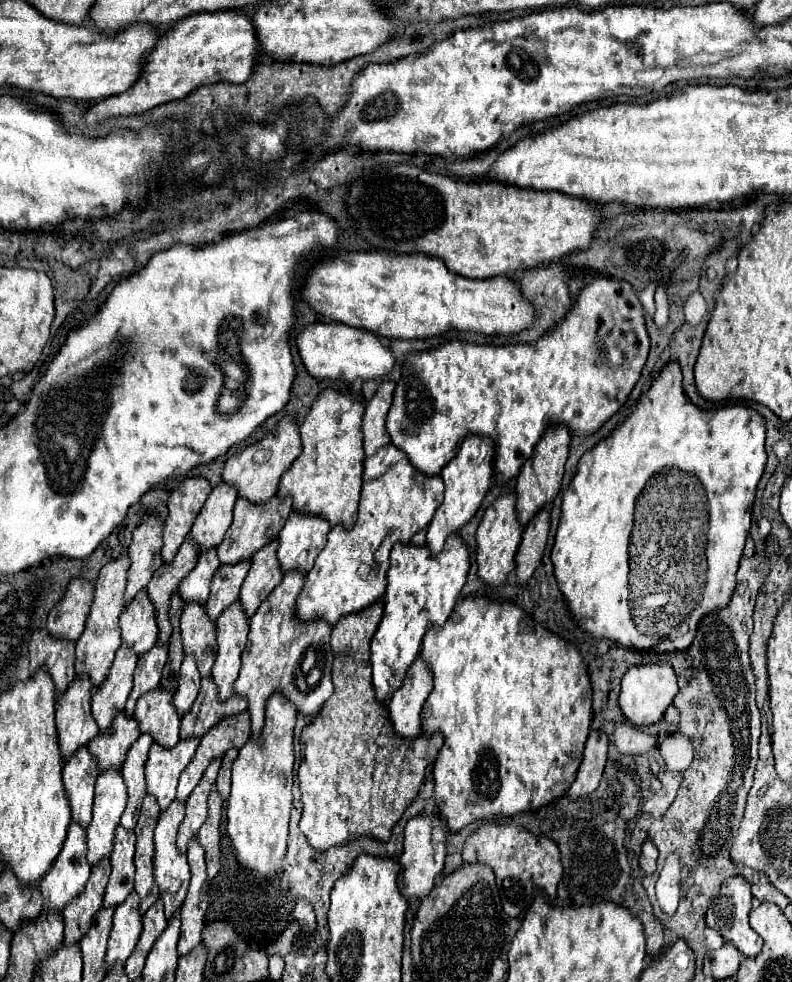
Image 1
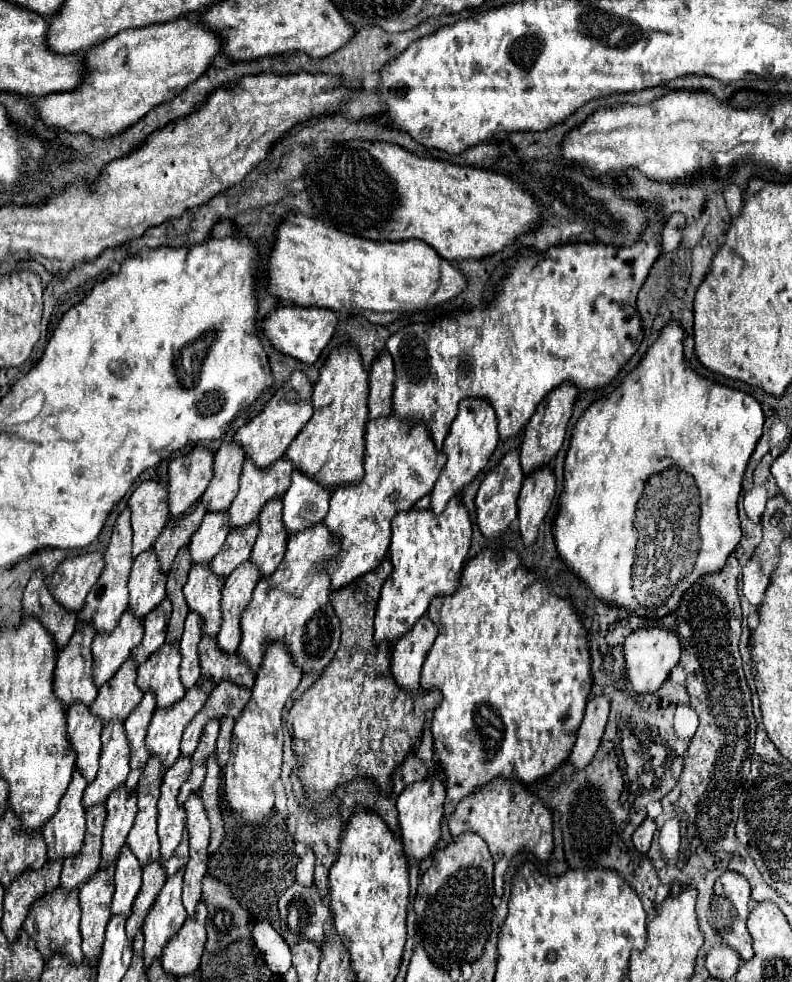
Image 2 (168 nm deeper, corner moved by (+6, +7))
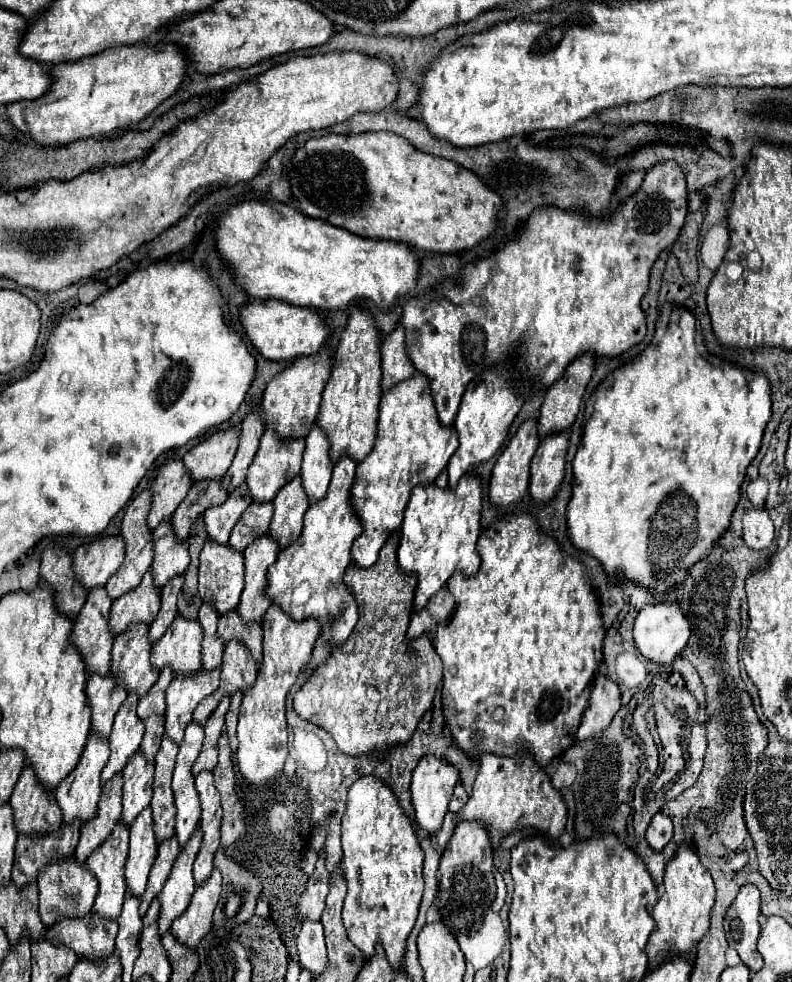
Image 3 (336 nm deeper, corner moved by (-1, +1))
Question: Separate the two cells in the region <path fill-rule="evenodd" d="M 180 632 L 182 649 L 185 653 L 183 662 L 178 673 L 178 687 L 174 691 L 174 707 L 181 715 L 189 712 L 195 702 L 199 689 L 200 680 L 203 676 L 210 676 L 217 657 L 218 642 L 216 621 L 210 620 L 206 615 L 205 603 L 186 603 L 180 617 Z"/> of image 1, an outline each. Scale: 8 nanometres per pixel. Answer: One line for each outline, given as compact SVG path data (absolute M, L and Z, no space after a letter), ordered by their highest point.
M186 603L179 627L184 653L194 655L201 677L210 676L218 642L216 621L206 615L205 603Z
M185 654L178 673L178 687L174 691L174 707L181 715L189 712L200 689L201 675L194 655Z

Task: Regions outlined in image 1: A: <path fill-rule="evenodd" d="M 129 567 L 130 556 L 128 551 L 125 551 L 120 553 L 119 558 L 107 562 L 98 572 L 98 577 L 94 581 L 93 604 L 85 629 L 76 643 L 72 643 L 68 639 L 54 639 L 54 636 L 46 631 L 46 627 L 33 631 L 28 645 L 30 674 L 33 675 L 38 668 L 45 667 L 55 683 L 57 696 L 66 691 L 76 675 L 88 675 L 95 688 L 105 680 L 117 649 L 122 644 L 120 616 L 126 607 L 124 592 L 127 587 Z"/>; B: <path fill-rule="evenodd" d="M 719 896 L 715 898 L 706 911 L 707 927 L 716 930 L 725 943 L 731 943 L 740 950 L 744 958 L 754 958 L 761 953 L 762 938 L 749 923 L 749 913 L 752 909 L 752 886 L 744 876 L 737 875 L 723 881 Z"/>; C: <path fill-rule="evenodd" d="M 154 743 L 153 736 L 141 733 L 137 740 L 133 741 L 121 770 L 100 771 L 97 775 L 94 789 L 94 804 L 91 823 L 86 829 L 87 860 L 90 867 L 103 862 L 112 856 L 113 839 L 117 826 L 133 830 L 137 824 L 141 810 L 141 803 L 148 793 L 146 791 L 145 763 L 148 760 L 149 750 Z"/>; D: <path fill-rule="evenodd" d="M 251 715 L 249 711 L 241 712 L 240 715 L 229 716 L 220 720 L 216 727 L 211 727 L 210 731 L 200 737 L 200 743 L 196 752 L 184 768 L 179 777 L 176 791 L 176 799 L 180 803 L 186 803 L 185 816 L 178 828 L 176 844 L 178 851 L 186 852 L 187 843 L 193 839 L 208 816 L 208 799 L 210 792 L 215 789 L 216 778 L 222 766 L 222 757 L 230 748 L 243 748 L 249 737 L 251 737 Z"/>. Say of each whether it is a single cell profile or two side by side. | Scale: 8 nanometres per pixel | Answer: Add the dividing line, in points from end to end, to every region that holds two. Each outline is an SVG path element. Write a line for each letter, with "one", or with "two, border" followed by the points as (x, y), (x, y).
A: two, border (76, 643), (74, 660), (74, 672), (76, 674)
B: one
C: two, border (121, 770), (127, 797), (119, 819), (120, 824)
D: two, border (221, 757), (219, 755), (215, 757), (204, 769), (195, 787), (188, 795), (186, 802)

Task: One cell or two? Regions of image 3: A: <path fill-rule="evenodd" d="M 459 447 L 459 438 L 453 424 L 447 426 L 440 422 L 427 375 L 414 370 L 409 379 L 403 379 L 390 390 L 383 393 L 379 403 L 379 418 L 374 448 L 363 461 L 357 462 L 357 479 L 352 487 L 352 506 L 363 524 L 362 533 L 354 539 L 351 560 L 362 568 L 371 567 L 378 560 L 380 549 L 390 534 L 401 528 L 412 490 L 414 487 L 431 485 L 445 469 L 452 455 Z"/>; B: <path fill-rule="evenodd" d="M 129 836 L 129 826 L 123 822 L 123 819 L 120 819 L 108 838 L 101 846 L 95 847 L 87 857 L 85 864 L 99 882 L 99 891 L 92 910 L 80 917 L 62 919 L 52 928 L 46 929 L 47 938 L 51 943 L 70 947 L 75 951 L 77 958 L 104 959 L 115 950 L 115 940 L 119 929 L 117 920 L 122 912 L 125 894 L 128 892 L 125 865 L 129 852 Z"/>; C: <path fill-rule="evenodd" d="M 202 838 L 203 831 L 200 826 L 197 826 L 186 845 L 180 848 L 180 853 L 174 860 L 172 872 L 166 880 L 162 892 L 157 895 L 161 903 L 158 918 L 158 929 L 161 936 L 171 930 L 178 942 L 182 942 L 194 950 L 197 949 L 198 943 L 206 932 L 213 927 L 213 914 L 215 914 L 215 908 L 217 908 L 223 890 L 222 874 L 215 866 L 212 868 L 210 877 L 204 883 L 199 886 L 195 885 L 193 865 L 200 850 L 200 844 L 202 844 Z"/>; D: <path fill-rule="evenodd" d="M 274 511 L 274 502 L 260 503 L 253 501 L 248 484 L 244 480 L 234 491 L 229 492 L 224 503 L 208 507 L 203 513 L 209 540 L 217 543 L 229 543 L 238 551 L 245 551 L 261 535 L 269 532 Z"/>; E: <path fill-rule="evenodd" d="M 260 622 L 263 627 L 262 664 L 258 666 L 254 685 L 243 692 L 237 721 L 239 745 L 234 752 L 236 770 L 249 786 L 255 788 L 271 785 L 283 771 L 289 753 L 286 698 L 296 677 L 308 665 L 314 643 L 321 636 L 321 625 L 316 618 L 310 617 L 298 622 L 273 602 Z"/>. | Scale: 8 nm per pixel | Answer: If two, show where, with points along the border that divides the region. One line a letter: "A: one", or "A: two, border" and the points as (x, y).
A: one
B: two, border (90, 910), (103, 915), (116, 920)
C: two, border (197, 886), (193, 890), (187, 907), (171, 923), (171, 929)
D: two, border (253, 501), (241, 513), (239, 519), (229, 532), (229, 542)
E: one

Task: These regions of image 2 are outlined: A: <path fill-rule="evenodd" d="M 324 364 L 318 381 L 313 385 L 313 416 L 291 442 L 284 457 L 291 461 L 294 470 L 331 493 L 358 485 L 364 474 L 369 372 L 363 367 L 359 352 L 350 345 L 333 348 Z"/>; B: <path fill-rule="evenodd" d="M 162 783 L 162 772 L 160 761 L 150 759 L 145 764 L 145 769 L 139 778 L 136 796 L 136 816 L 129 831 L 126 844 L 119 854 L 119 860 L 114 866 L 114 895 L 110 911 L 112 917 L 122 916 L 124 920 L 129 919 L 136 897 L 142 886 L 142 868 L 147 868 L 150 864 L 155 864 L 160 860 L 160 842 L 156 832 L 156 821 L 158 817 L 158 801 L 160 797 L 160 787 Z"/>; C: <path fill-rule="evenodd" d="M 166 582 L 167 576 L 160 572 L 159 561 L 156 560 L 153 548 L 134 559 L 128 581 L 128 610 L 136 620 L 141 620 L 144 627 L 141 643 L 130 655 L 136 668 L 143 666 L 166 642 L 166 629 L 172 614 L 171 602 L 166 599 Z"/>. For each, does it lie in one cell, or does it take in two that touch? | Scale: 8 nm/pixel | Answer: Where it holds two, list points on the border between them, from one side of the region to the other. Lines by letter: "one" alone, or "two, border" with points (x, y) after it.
A: one
B: two, border (127, 844), (128, 849), (134, 855), (141, 868)
C: two, border (165, 597), (159, 606), (149, 612), (141, 621)

